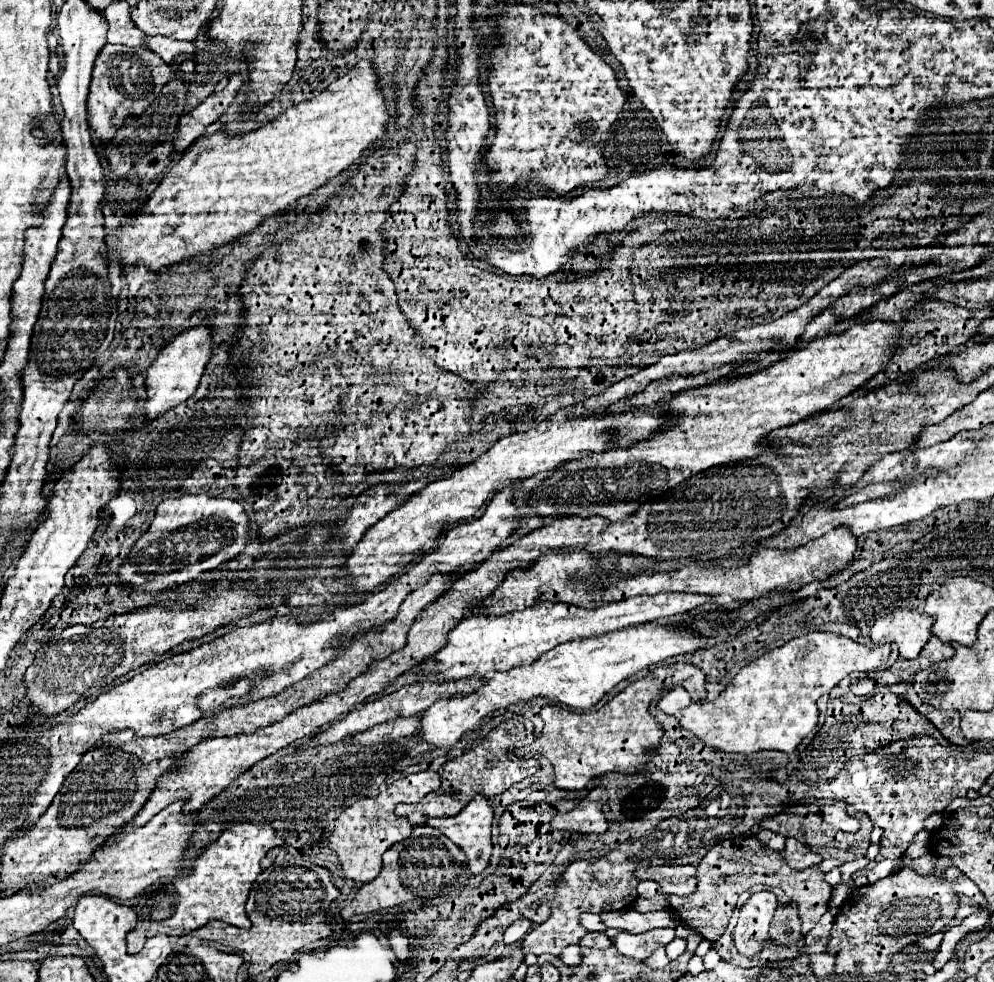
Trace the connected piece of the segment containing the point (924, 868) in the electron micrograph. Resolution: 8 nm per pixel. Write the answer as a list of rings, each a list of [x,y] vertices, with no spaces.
[[[925,854],[925,856],[921,856],[921,858],[903,856],[903,858],[899,858],[899,862],[897,862],[897,866],[895,866],[893,872],[899,872],[899,870],[903,870],[903,868],[911,868],[911,870],[915,870],[919,876],[931,876],[933,872],[937,872],[935,862],[933,862],[933,858],[931,858],[929,854]]]

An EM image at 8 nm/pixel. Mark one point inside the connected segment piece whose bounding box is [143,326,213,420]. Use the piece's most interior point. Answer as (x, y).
(173, 376)

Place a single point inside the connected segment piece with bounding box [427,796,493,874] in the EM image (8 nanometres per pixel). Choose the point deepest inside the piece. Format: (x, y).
(471, 829)

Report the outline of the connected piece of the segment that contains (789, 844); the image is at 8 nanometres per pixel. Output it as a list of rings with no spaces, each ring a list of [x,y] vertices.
[[[787,838],[785,842],[785,850],[781,852],[781,856],[785,858],[785,862],[795,868],[795,870],[805,870],[811,868],[815,864],[819,864],[823,858],[819,854],[815,854],[811,848],[803,846],[801,842],[797,842],[795,838]]]

